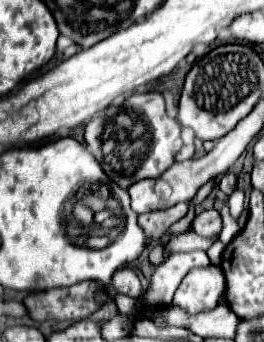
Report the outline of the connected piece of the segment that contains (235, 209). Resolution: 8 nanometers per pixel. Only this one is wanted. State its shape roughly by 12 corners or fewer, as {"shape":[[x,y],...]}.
{"shape":[[235,190],[228,206],[234,218],[244,210],[245,193]]}

